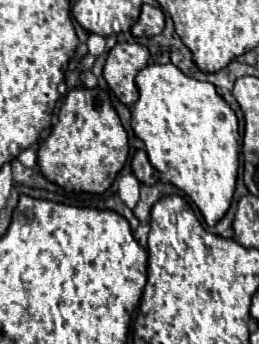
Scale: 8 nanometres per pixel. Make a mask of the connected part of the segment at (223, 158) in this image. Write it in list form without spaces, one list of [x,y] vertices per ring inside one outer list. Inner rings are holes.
[[[154,63],[144,67],[136,75],[136,85],[140,91],[140,99],[132,107],[132,129],[136,137],[140,137],[146,143],[148,159],[160,173],[170,175],[170,183],[182,189],[196,203],[204,221],[210,227],[214,227],[226,215],[236,187],[236,173],[240,163],[240,133],[236,113],[218,95],[212,83],[188,77],[172,63]]]

